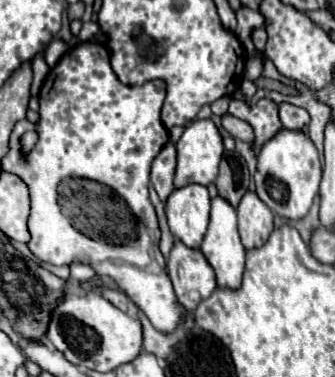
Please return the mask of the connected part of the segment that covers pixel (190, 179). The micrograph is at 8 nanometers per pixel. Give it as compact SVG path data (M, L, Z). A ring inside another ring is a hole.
M196 119L194 123L186 125L182 137L176 143L176 151L178 167L174 187L184 187L188 183L210 185L212 181L216 181L224 145L214 121Z

